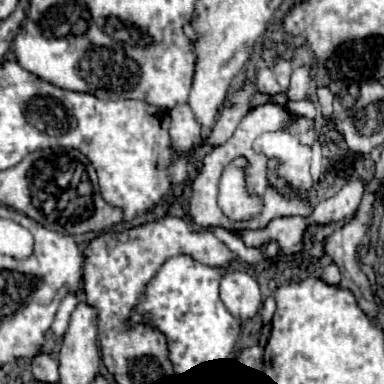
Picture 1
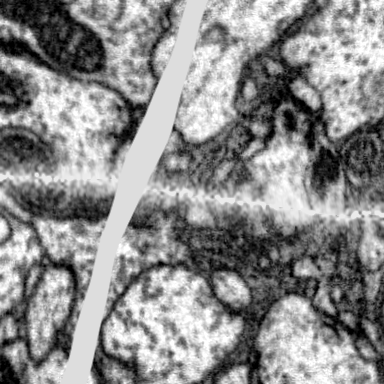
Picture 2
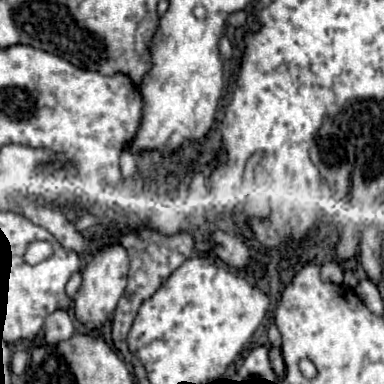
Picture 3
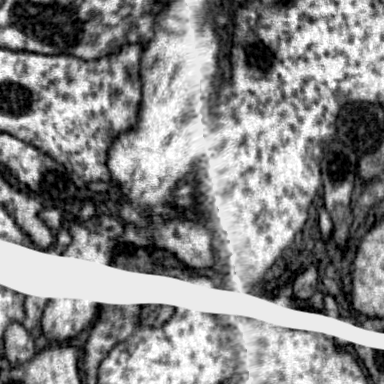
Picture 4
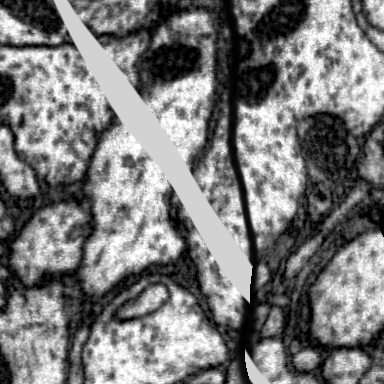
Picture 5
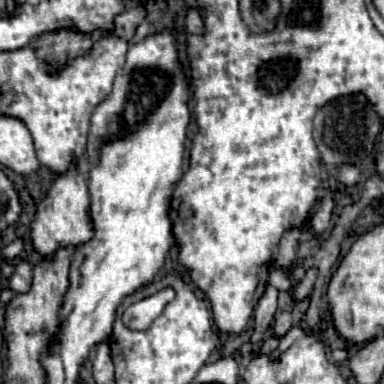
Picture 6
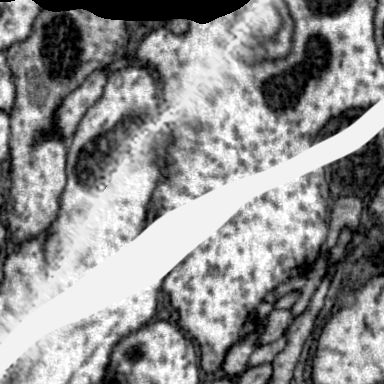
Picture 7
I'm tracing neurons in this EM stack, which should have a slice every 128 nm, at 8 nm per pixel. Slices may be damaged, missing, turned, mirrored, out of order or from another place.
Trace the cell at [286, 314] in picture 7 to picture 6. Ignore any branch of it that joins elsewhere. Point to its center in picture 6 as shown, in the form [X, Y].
[265, 312]

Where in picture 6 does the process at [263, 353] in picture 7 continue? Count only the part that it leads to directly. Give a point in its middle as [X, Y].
[302, 290]

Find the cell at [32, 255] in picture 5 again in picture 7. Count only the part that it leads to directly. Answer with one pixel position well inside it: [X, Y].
[69, 43]

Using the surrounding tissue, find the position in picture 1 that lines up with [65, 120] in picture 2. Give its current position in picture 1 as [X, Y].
[101, 133]

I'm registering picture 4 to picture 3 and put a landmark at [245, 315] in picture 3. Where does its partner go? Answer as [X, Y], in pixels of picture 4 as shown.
[215, 351]

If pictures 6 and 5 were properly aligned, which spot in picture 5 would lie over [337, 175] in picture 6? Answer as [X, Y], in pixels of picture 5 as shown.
[316, 180]

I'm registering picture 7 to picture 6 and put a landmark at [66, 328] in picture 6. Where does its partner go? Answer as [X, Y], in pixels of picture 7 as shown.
[56, 352]

